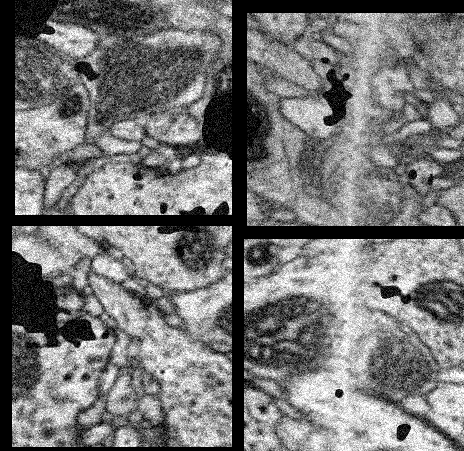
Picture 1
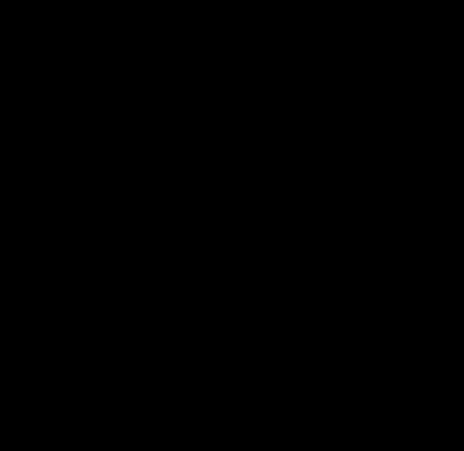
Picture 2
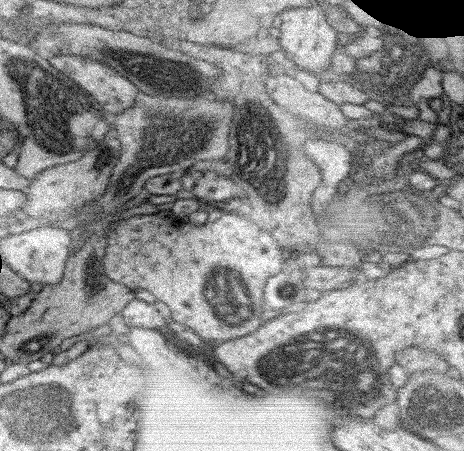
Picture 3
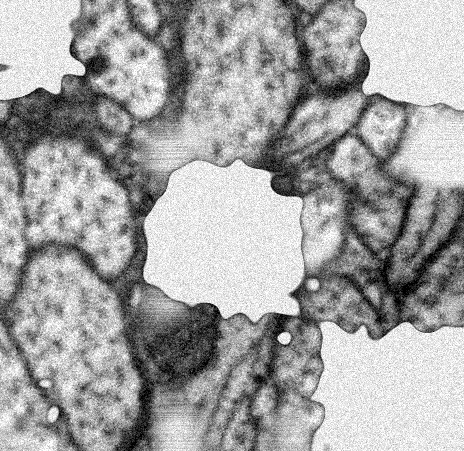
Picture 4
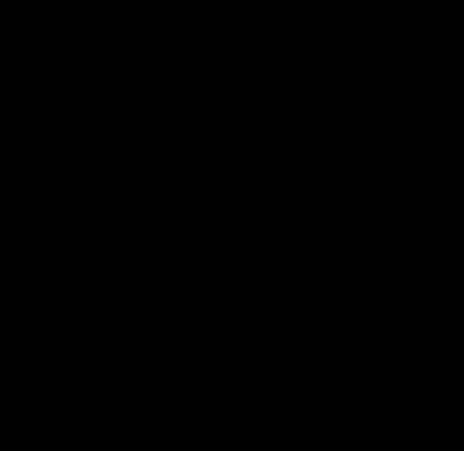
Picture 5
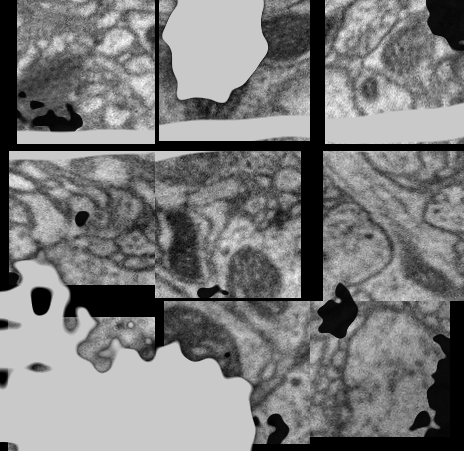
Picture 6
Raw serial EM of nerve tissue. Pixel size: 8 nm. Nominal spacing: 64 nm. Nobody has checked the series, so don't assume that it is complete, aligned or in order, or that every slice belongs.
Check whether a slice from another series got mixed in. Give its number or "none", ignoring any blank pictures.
4

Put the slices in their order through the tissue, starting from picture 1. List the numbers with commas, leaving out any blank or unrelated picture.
1, 3, 6

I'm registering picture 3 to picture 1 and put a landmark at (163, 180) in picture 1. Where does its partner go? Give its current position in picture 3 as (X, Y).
(189, 229)

